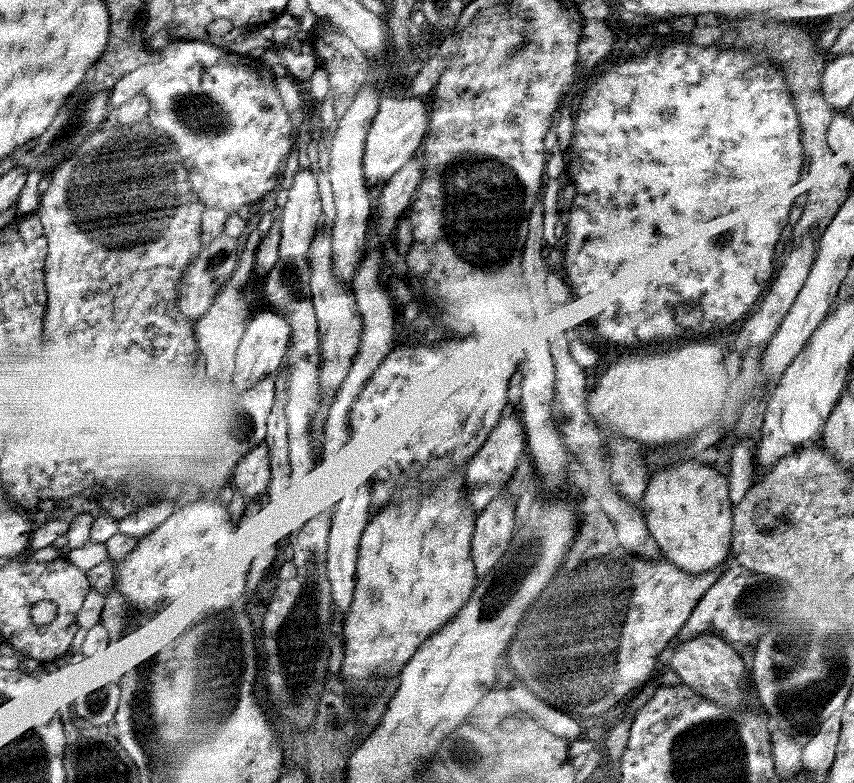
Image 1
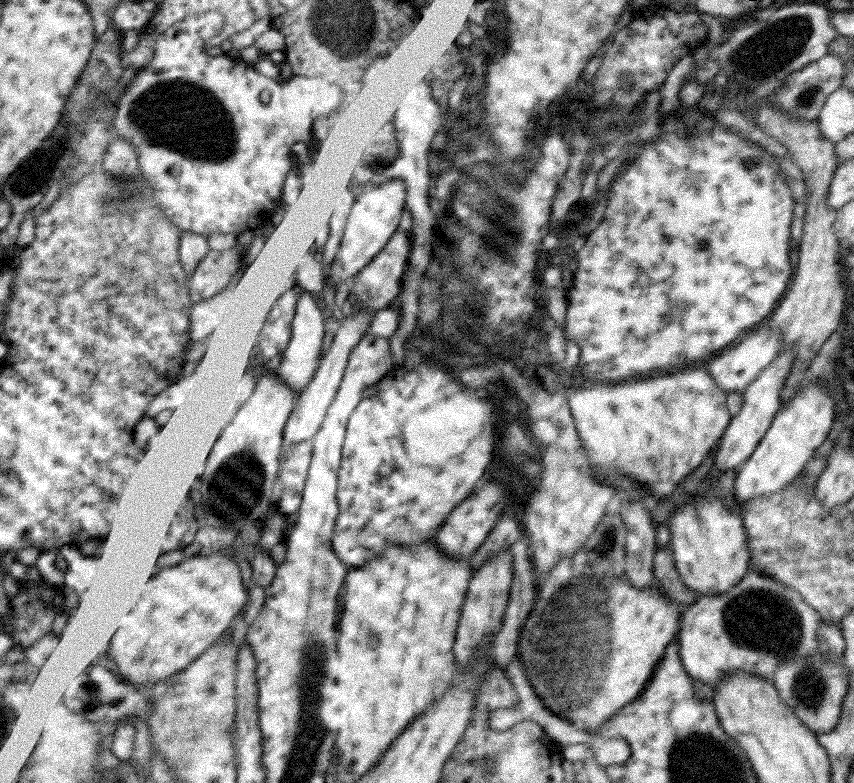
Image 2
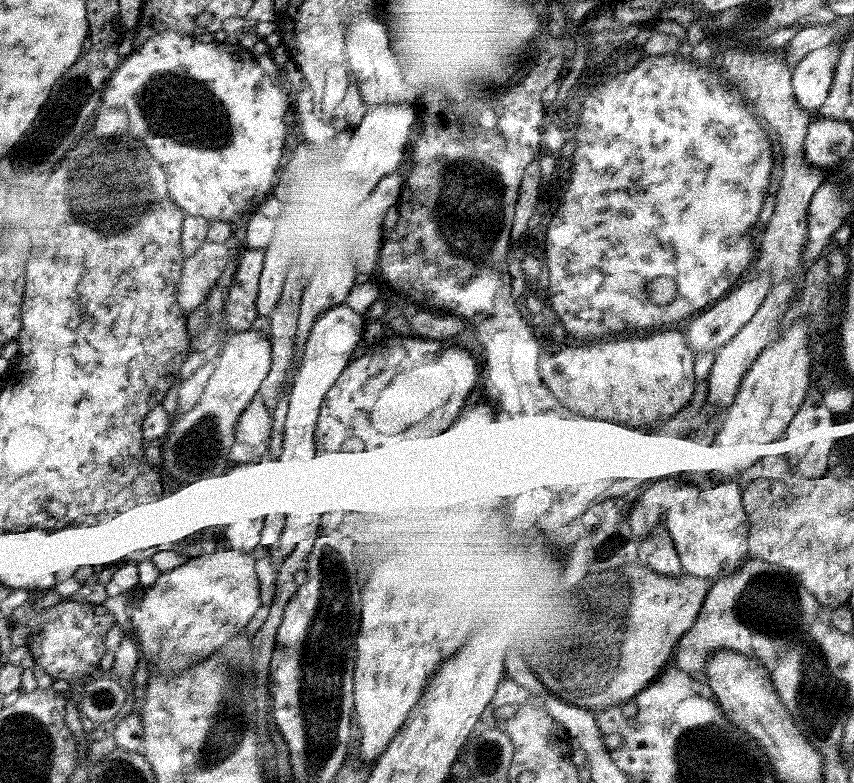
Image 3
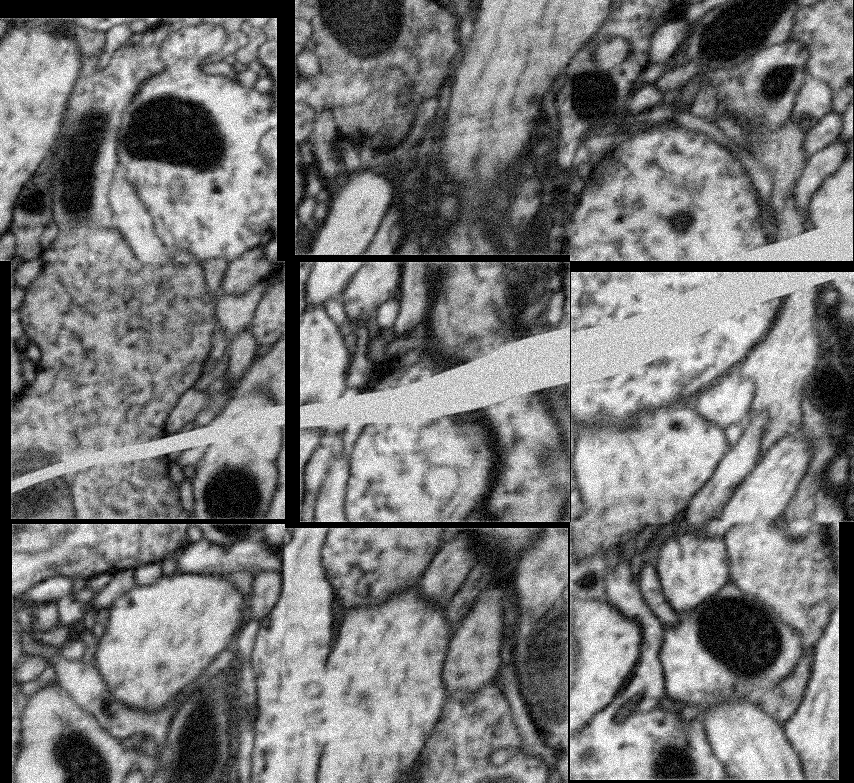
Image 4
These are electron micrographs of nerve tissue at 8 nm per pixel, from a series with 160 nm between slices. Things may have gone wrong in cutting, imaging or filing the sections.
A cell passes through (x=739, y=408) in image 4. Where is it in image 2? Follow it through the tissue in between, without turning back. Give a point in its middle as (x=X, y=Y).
(x=738, y=367)

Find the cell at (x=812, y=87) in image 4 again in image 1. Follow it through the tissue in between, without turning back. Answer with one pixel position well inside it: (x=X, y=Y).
(x=845, y=75)

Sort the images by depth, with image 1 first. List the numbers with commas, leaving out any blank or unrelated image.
1, 3, 2, 4

